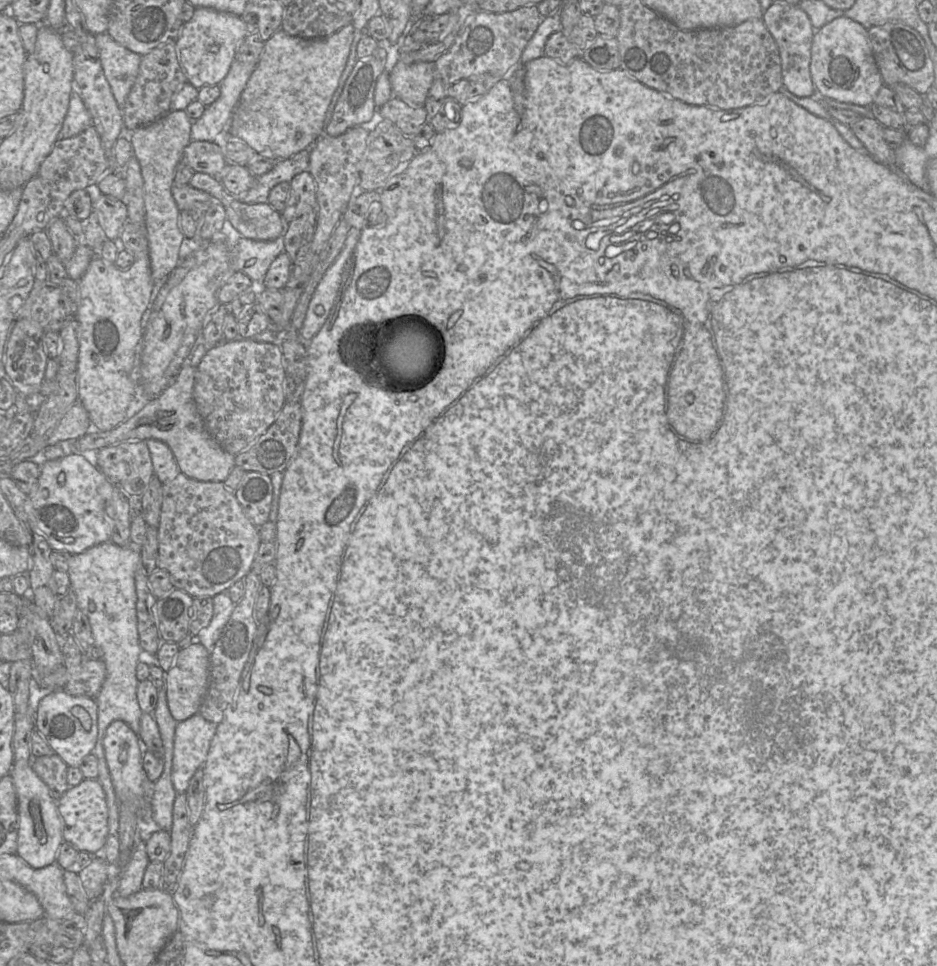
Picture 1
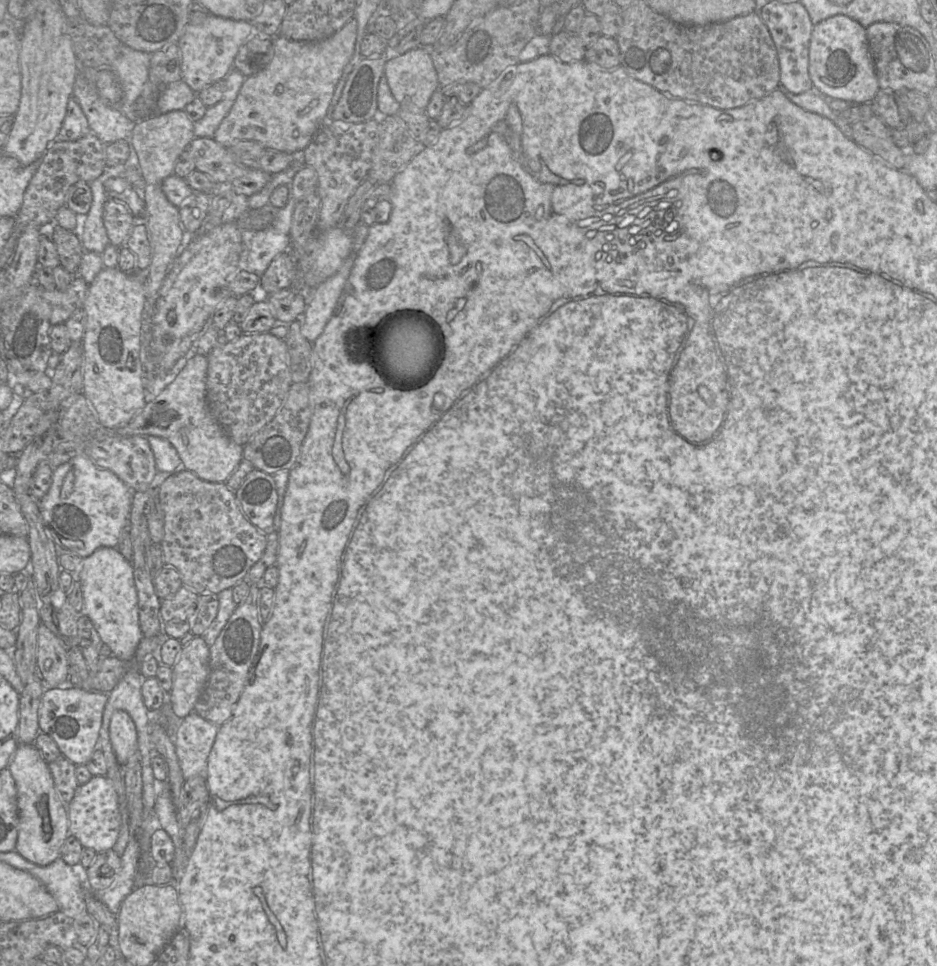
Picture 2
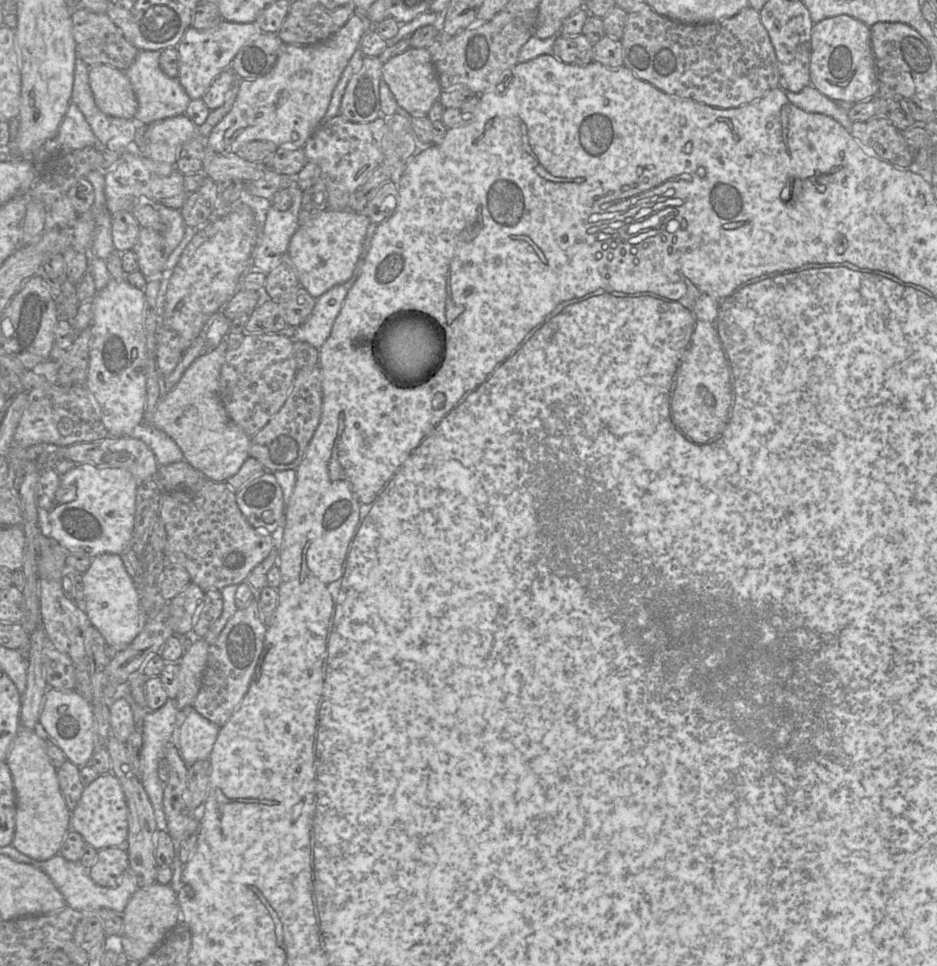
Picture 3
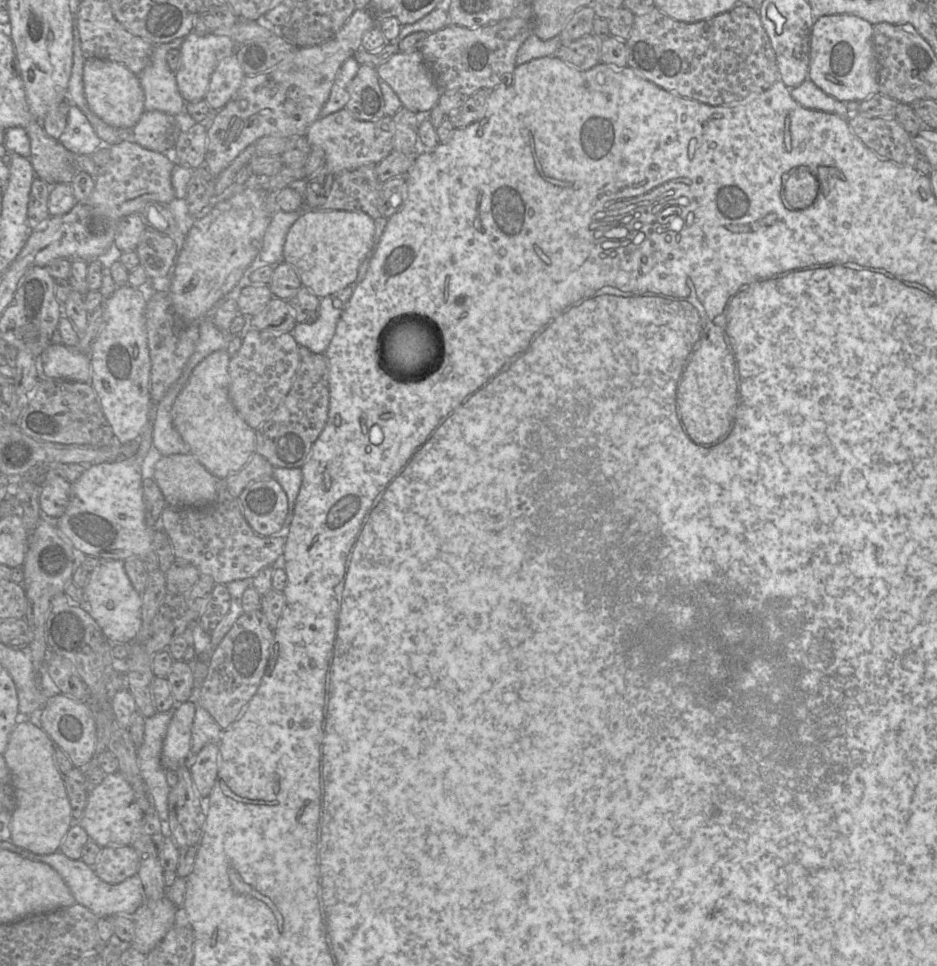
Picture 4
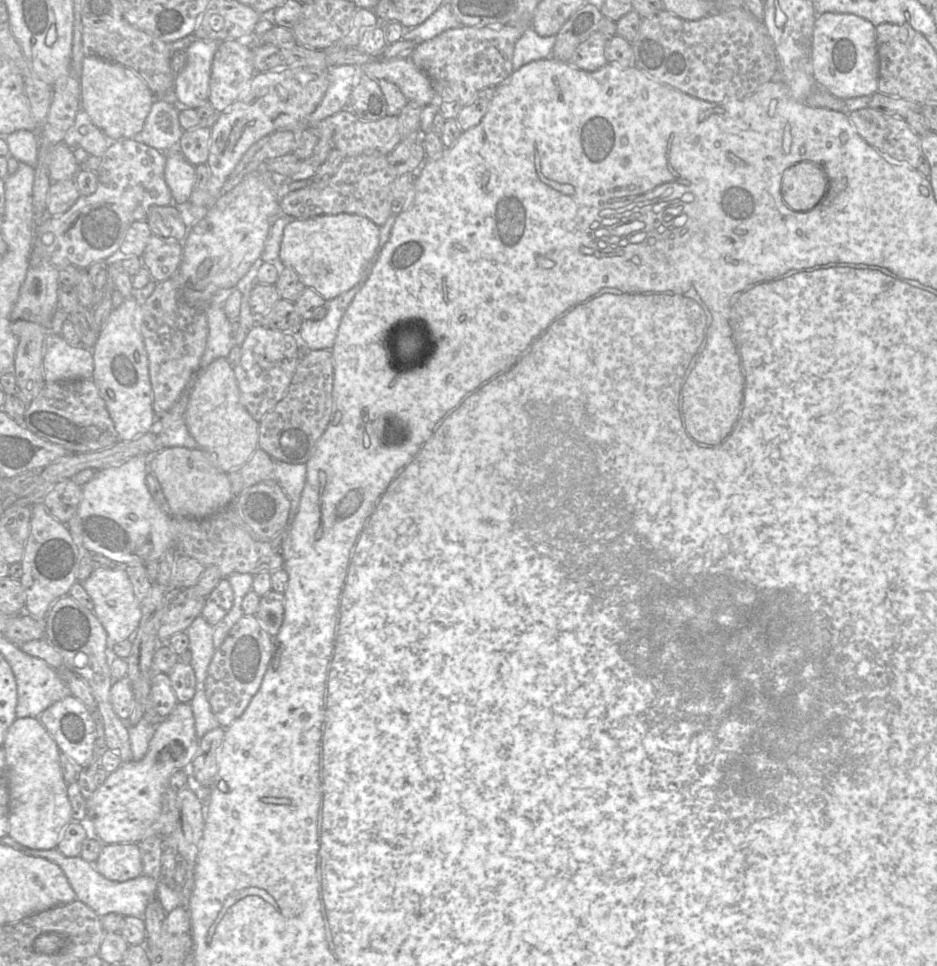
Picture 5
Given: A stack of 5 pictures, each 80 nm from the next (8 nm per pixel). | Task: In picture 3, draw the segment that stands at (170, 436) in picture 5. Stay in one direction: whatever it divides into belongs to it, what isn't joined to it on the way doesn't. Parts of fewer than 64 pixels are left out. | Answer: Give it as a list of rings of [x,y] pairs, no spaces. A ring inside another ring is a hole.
[[[151,424],[137,426],[131,435],[142,439],[154,453],[159,466],[184,460],[183,453],[176,442],[165,432]]]

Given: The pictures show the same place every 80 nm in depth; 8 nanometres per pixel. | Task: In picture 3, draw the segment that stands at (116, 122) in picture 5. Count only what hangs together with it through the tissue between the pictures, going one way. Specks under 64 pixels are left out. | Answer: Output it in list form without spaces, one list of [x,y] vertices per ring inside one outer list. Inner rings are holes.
[[[109,65],[89,68],[89,83],[97,107],[106,115],[134,119],[138,101],[125,72]]]

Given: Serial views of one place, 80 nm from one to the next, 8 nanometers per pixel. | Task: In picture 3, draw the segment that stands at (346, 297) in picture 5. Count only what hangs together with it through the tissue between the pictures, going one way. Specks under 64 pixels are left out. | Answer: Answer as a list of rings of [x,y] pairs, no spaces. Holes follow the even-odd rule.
[[[361,259],[353,276],[346,282],[336,285],[315,299],[311,314],[298,326],[295,326],[294,341],[307,342],[320,349],[331,334],[334,322],[342,305],[355,282],[363,264]]]

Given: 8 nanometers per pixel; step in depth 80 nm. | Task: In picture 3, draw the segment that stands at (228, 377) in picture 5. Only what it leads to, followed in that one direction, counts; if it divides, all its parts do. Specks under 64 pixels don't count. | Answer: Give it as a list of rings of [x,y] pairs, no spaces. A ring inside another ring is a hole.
[[[222,339],[215,349],[195,359],[174,388],[161,398],[151,418],[152,426],[165,432],[176,442],[183,453],[184,460],[201,471],[206,478],[215,482],[225,482],[239,471],[249,457],[252,438],[229,418],[220,400],[219,377],[228,350],[226,339]]]

